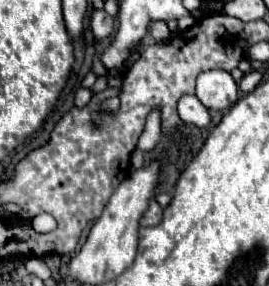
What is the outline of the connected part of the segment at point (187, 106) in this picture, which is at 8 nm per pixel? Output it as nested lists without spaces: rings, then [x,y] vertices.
[[[185,95],[183,99],[179,99],[179,117],[185,123],[197,125],[199,129],[207,127],[209,121],[211,121],[207,107],[203,107],[203,103],[195,95]]]

